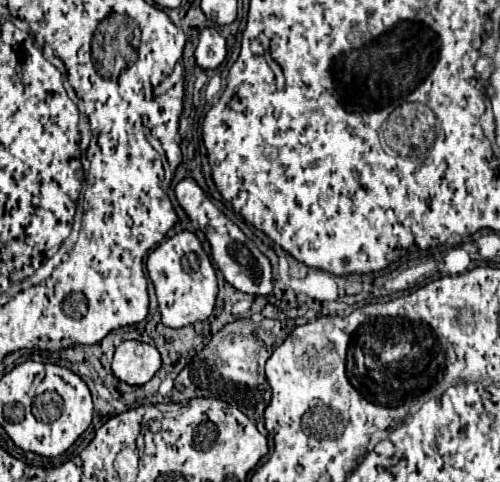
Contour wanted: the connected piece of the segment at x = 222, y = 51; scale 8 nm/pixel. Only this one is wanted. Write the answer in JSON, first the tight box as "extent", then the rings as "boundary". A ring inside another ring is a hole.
{"extent":[195,28,227,70],"boundary":[[[205,28],[199,32],[199,42],[195,48],[195,62],[203,70],[217,68],[225,60],[227,48],[225,38],[215,28]]]}

